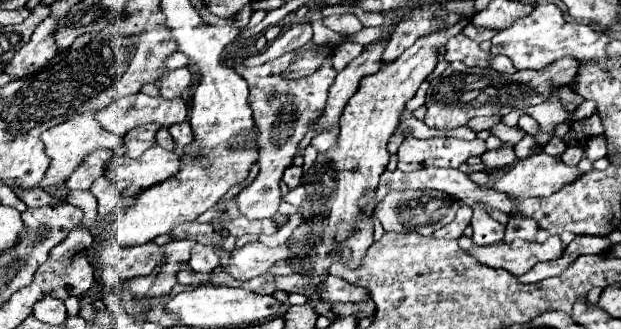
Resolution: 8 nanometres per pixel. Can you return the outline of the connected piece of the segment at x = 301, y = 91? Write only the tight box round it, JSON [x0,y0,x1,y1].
[236,43,336,219]

